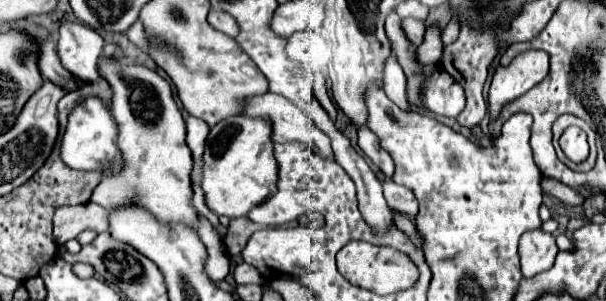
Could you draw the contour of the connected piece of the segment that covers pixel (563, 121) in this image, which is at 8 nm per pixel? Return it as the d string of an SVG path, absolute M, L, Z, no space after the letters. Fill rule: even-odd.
M560 115L560 117L554 121L554 127L552 127L554 141L558 141L558 139L560 139L562 131L564 131L568 125L580 125L580 127L582 127L582 121L576 121L576 119L574 119L574 115Z

